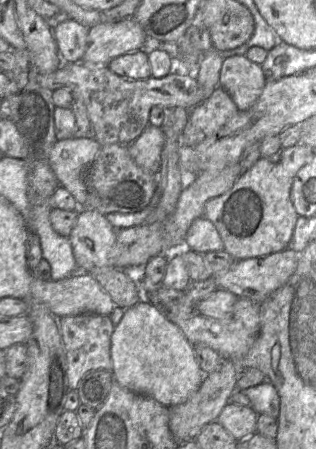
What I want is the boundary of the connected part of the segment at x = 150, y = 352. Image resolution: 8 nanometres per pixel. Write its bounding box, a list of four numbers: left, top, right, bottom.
[110,298,205,407]

